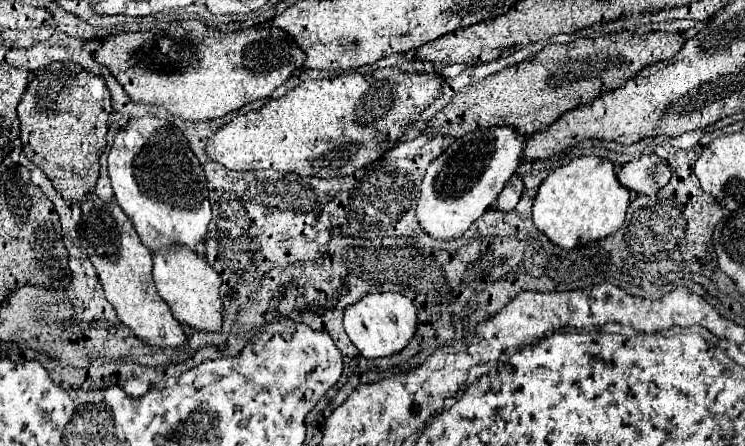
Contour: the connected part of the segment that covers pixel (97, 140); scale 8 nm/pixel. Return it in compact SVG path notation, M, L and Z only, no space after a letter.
M73 62L49 64L51 80L31 80L17 114L21 120L21 140L25 154L51 178L55 190L65 196L67 204L81 202L93 190L99 176L99 156L107 146L107 118L111 114L111 96L105 80L93 76L89 70L83 70Z

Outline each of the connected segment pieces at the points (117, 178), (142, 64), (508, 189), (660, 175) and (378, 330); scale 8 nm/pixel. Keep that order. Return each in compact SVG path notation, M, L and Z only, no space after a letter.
M145 114L129 120L127 126L115 134L107 160L115 200L133 220L141 242L151 252L177 242L197 250L207 234L211 206L207 200L205 172L191 152L185 134L169 120Z
M179 20L157 24L147 32L111 34L105 38L103 46L95 52L95 58L99 64L111 70L111 74L119 80L119 84L125 88L131 100L145 104L161 104L171 114L183 120L199 122L199 120L223 118L249 102L267 98L275 88L279 88L285 80L289 80L293 72L303 68L305 54L301 54L301 48L295 44L293 36L289 36L281 28L257 26L239 32L221 32L205 26L201 20Z
M513 174L511 180L509 180L509 184L505 184L503 192L499 194L495 206L497 206L499 210L503 210L503 212L513 210L513 208L517 206L517 202L519 202L521 194L523 194L523 188L525 188L525 186L523 186L521 176L519 176L519 174Z
M643 154L641 158L623 164L617 172L617 178L633 192L655 194L669 182L671 172L669 164L657 154Z
M367 294L359 302L345 308L343 326L349 340L365 358L381 358L401 352L407 346L407 342L413 338L417 330L417 310L413 302L403 294Z

